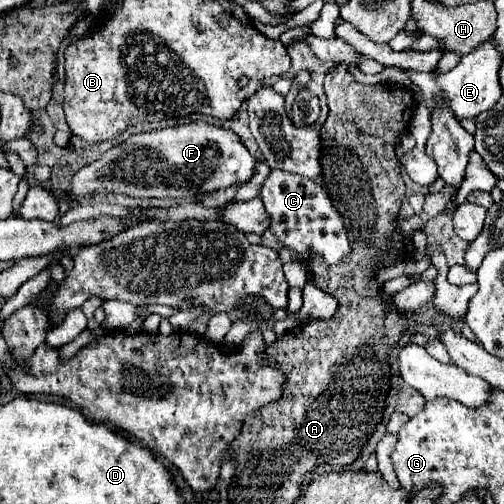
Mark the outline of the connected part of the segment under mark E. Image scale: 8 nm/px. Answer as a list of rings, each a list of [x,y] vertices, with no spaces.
[[[494,42],[482,44],[476,52],[466,54],[460,64],[450,70],[448,74],[434,74],[434,72],[414,72],[410,70],[408,76],[416,86],[420,86],[422,92],[422,104],[426,108],[434,108],[436,104],[448,106],[452,116],[462,122],[466,118],[476,118],[480,112],[490,110],[502,96],[502,86],[498,82],[498,70],[500,70],[500,52],[494,50]]]

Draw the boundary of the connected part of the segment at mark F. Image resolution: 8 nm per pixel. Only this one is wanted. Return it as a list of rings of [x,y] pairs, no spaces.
[[[198,120],[128,136],[98,162],[76,172],[70,198],[96,192],[116,192],[134,198],[194,198],[232,184],[244,184],[254,174],[256,160],[234,132]]]

